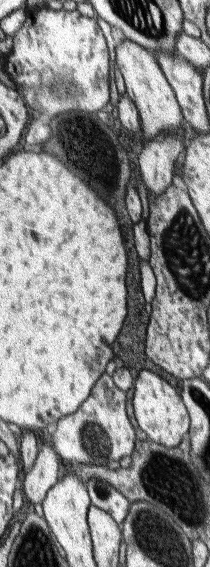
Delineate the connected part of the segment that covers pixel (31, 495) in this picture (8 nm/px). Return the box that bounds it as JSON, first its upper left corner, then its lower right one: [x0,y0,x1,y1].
[20,441,60,505]

